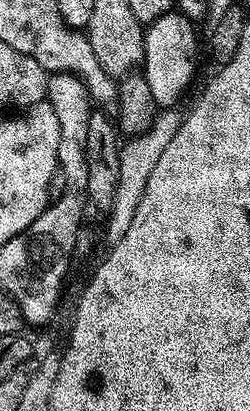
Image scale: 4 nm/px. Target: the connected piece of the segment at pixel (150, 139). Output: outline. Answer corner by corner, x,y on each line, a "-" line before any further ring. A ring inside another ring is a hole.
158,110
152,123
145,130
126,138
120,144
117,153
119,157
119,181
115,181
115,197
107,212
109,220
105,223
105,235
109,238
110,244
118,243
123,237
123,233
127,233
127,228
131,225
132,218
135,217
135,209
139,207
139,201
143,199
143,189
147,189
147,180
151,177
151,172
155,169
160,154
163,153
163,149
167,149
171,137
175,137
175,133
181,127
182,112
173,110

